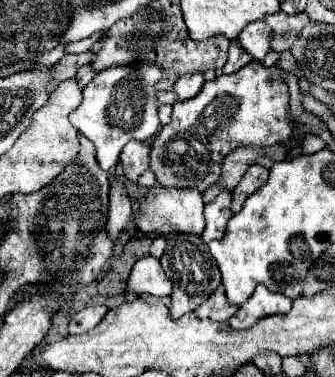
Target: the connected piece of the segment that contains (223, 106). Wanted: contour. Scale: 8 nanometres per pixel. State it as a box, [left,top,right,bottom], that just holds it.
[150,60,292,192]

